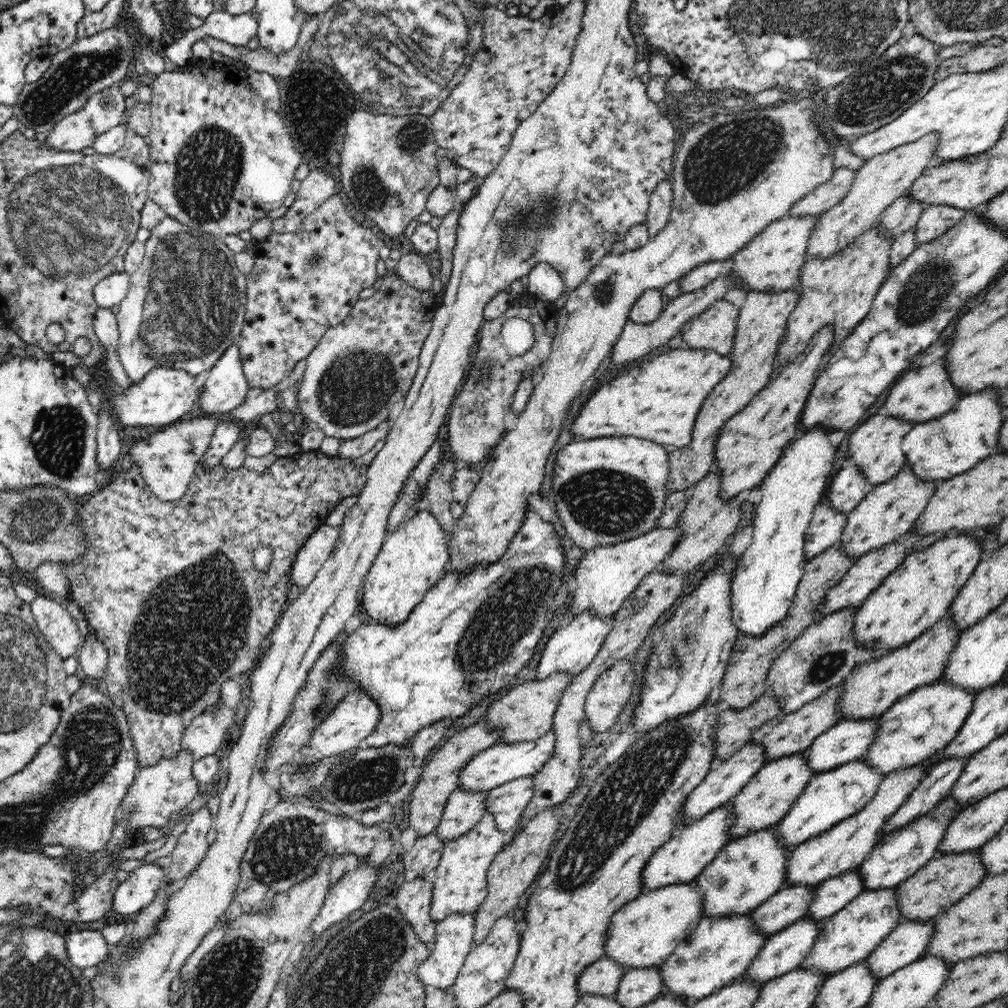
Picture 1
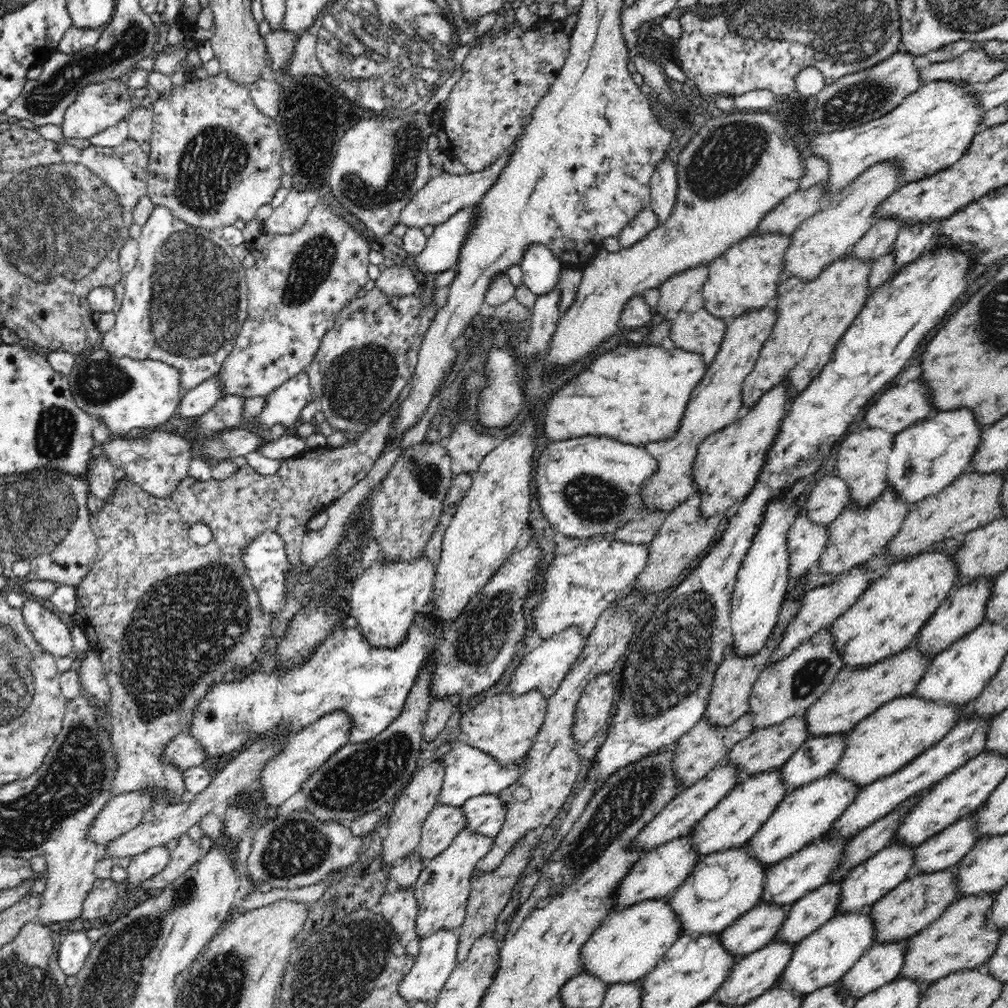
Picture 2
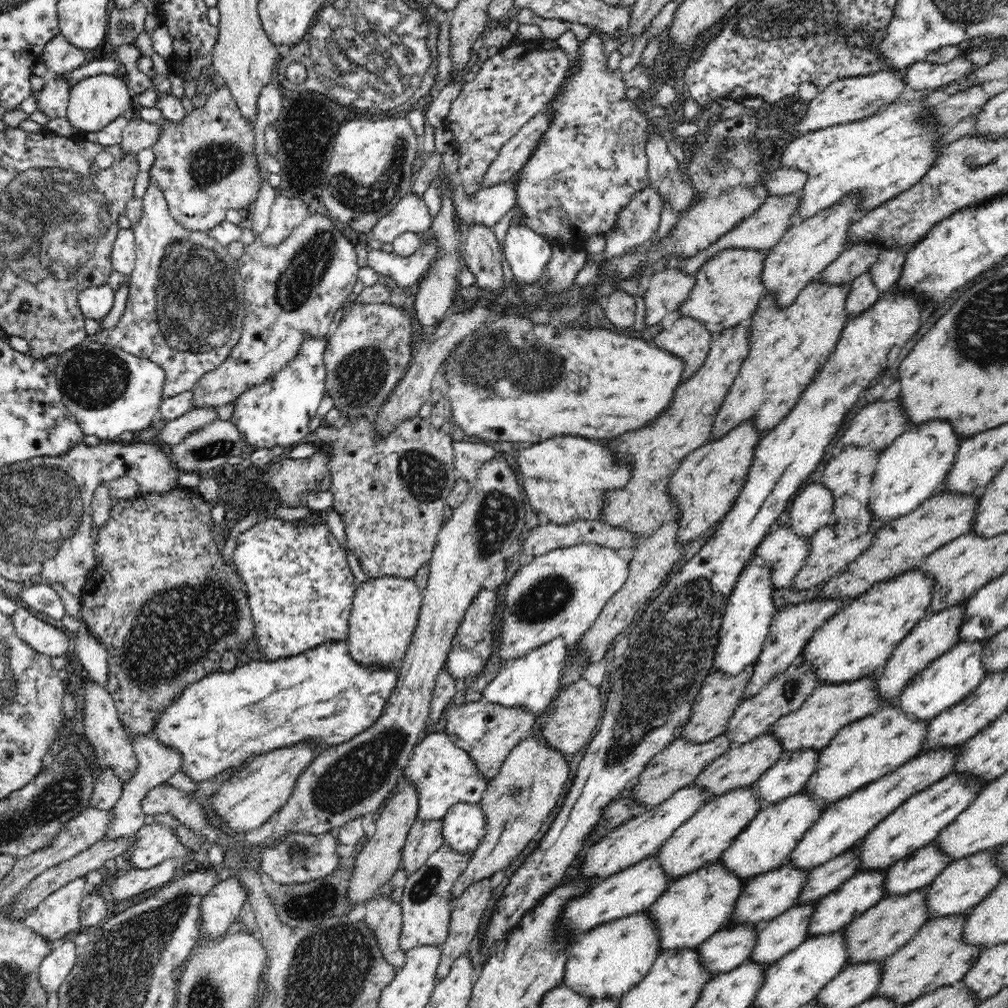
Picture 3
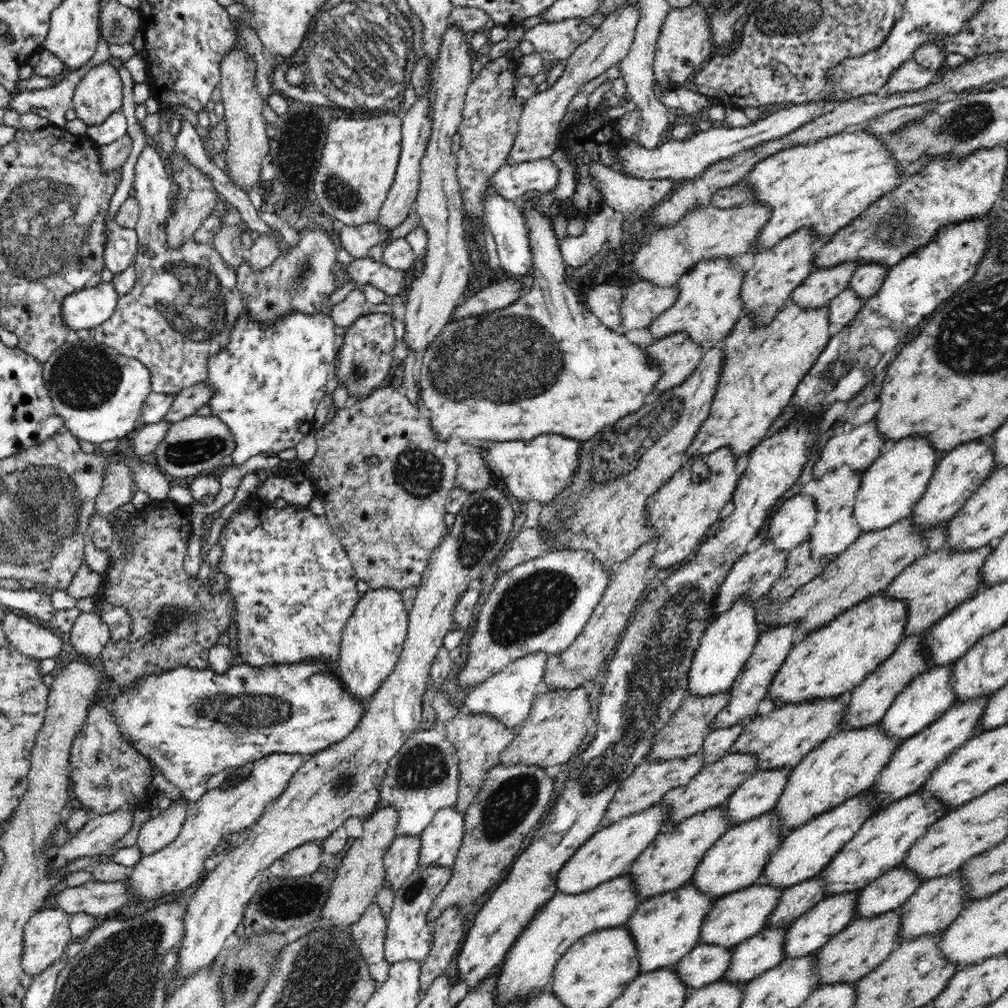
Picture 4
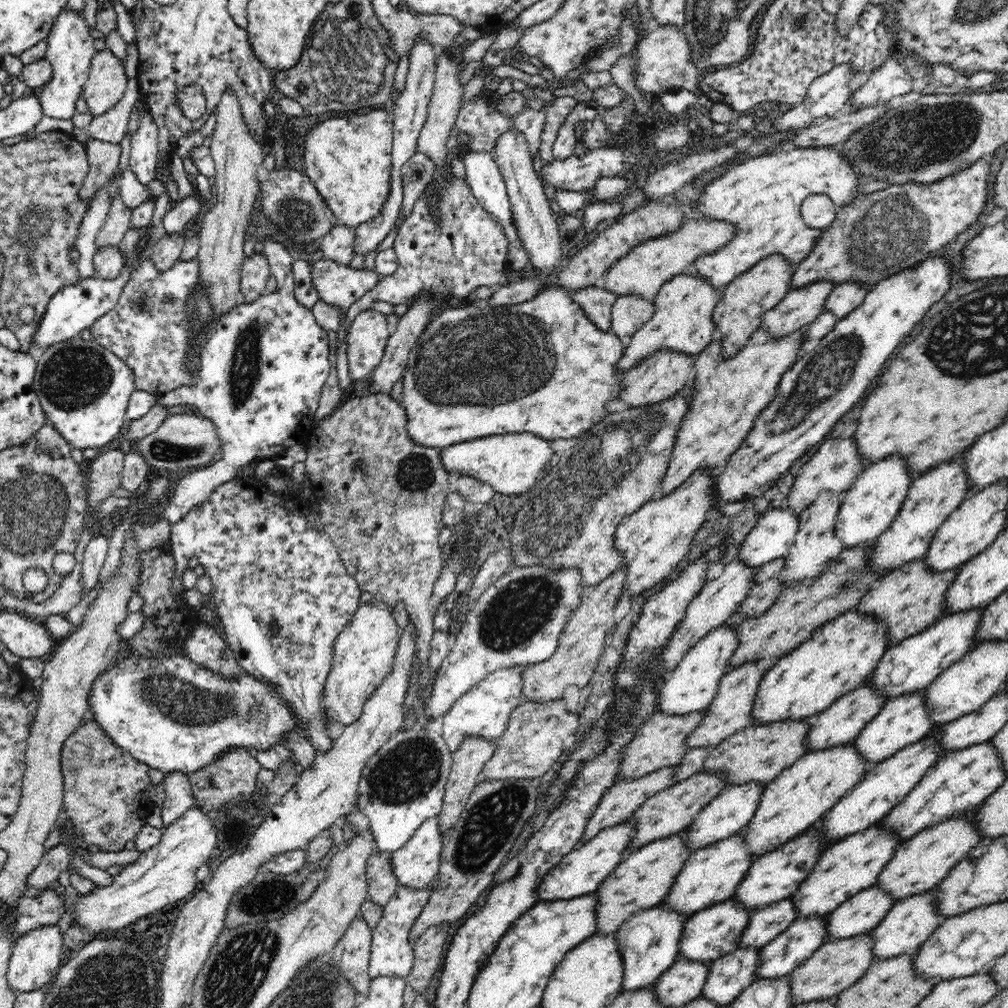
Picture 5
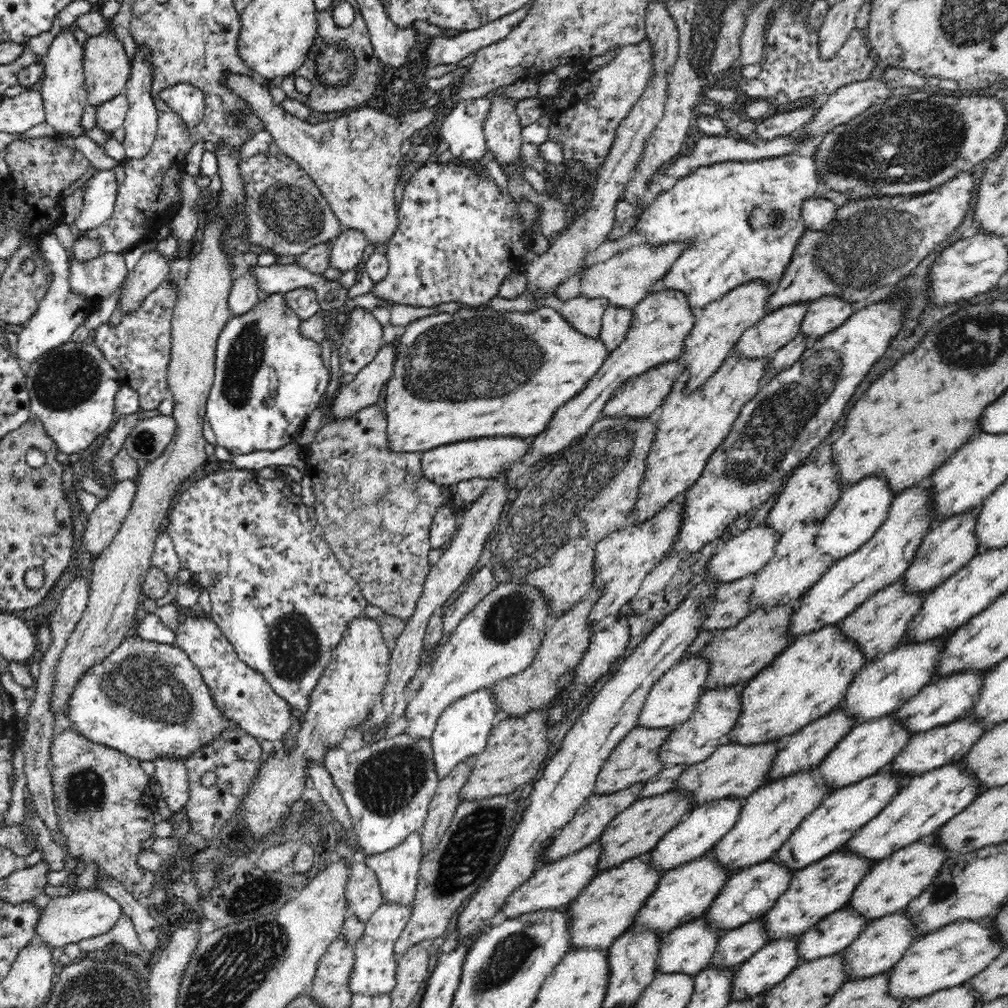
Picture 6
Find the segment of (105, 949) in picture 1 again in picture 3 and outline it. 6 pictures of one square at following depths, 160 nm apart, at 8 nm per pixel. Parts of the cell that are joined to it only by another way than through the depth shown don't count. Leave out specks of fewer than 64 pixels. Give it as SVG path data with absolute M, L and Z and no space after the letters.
M63 939L56 943L50 954L42 960L40 982L48 992L56 992L74 969L80 948L74 939Z

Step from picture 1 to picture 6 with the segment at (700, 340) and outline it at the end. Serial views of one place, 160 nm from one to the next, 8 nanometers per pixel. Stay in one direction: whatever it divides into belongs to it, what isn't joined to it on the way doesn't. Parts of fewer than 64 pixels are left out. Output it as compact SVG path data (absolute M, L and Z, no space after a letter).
M668 361L648 368L638 376L622 383L611 399L604 405L607 416L650 416L665 403L668 393L681 374L680 361Z

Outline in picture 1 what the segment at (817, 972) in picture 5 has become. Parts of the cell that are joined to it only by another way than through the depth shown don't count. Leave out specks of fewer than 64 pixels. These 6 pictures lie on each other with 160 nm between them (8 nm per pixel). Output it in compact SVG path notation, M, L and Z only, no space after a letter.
M979 849L938 853L897 887L902 920L931 920L972 892L986 875Z

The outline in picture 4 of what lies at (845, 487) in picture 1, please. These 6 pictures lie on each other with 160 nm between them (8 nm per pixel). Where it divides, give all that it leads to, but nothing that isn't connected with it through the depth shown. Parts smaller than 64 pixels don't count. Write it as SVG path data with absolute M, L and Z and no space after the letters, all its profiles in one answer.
M792 496L772 516L769 539L776 545L776 549L789 552L808 540L816 518L818 505L812 496Z

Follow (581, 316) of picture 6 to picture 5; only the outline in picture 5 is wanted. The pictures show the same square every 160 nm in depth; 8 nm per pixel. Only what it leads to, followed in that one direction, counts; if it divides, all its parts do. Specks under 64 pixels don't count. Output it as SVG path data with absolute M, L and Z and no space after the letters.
M592 285L571 292L571 297L583 309L586 316L590 317L592 322L610 332L612 326L611 308L618 298L617 294Z

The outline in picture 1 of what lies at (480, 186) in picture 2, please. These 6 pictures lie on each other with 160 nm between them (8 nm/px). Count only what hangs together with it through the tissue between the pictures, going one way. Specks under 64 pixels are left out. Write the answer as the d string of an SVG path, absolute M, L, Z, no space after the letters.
M473 176L471 181L467 183L460 183L455 191L438 185L436 190L433 190L428 195L426 208L434 216L446 216L450 210L454 208L462 208L462 206L476 194L476 188L484 178Z

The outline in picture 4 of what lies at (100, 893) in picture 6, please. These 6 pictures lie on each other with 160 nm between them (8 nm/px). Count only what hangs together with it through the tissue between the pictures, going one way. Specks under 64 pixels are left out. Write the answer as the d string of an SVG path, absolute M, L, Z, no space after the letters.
M273 753L252 762L254 766L248 776L233 786L207 790L188 809L188 816L179 835L162 851L143 856L133 866L133 871L128 876L131 894L136 898L139 896L140 900L156 900L192 886L204 870L204 860L213 854L221 839L235 832L251 830L264 814L265 808L284 792L292 776L307 758L308 756L297 753Z

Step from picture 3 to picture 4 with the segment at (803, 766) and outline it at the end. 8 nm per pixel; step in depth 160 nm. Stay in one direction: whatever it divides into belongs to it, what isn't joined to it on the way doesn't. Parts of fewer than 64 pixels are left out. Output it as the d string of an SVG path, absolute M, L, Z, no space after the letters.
M788 767L758 770L745 780L725 802L734 825L774 810L787 787L793 769Z

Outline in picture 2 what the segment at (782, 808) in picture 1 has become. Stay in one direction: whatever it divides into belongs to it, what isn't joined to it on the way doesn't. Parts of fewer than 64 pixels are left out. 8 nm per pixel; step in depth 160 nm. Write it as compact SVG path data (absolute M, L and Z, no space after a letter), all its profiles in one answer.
M781 769L766 770L744 777L724 798L691 830L696 850L702 856L736 848L747 843L772 816L782 799L790 793L783 781Z

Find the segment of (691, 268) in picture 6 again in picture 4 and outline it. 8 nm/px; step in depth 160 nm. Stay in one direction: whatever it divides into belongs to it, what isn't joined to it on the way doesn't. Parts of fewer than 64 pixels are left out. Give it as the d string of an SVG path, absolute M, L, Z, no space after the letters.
M864 126L847 129L814 143L796 144L766 157L745 177L751 186L755 186L757 196L754 201L761 202L764 206L771 206L772 211L771 219L764 225L759 239L755 242L755 251L772 248L798 228L811 228L817 238L822 241L827 240L839 229L856 220L873 202L899 187L904 182L900 172L899 162L891 150L887 149L884 141Z

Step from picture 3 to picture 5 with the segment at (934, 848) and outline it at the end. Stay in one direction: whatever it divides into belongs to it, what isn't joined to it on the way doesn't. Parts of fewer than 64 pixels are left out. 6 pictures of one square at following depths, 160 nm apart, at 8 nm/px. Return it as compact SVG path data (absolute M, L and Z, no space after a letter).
M879 884L857 892L829 914L826 940L871 932L896 902Z

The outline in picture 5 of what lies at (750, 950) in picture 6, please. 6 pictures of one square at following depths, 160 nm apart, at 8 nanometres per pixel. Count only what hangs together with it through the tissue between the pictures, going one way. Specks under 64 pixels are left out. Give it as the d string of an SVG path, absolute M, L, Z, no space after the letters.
M792 895L768 905L762 911L752 912L748 926L741 936L741 946L762 948L784 932L796 918L797 908Z

